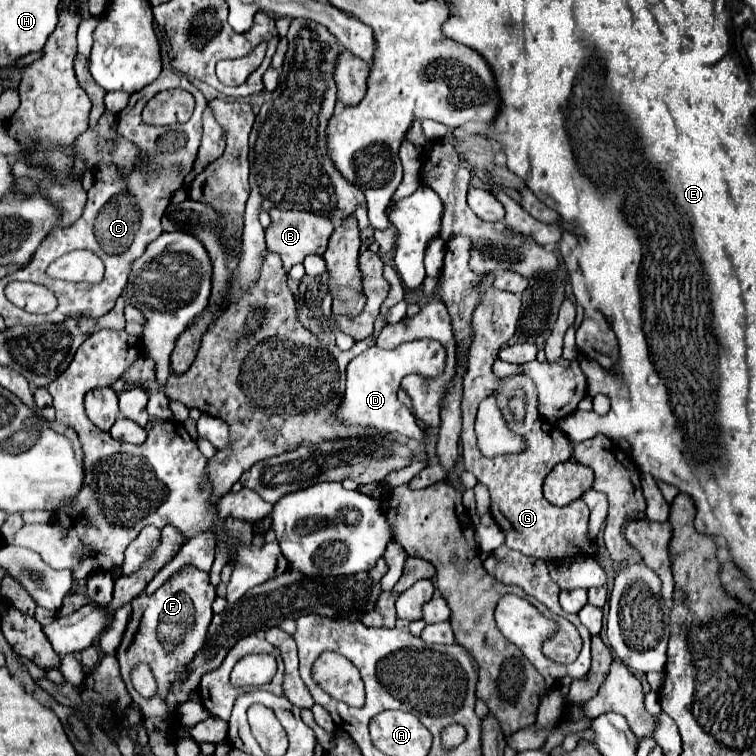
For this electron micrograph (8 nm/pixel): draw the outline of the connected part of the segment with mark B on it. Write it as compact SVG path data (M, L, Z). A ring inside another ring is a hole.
M271 209L271 225L265 231L267 237L267 249L277 253L283 259L285 271L289 271L293 265L303 263L307 255L323 255L329 243L329 237L333 233L333 223L327 217L309 213L309 211L287 211L287 209Z

